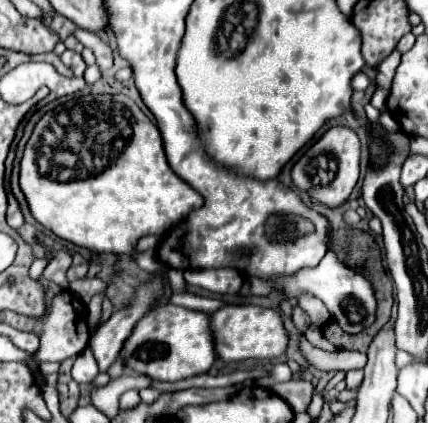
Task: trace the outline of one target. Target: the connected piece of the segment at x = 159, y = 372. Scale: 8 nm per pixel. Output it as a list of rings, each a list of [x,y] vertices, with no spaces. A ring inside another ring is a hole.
[[[175,304],[155,306],[137,322],[131,336],[125,340],[125,346],[121,348],[121,358],[125,368],[137,374],[145,374],[151,380],[175,382],[203,374],[215,362],[209,316],[203,312],[185,310]]]

